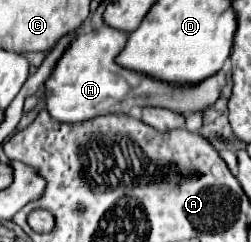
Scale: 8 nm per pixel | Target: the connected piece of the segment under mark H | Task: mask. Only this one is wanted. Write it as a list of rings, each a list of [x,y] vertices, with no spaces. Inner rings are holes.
[[[102,27],[96,31],[80,33],[62,59],[58,61],[52,77],[46,81],[46,109],[48,113],[62,123],[78,123],[88,121],[98,115],[108,113],[124,113],[130,115],[134,107],[166,107],[170,111],[178,111],[188,117],[196,111],[204,111],[212,107],[220,99],[222,83],[218,75],[204,79],[194,85],[170,85],[162,83],[150,75],[142,75],[138,71],[124,69],[116,63],[116,55],[124,49],[128,41],[126,31],[118,31],[112,27]]]

